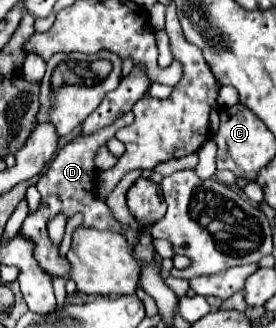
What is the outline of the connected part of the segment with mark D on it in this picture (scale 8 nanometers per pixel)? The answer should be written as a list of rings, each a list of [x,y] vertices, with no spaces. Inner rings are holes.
[[[130,111],[121,116],[115,123],[107,127],[103,127],[101,131],[97,131],[95,135],[89,135],[89,137],[79,137],[75,141],[71,141],[69,145],[65,145],[57,157],[51,161],[51,167],[45,171],[45,175],[39,177],[37,181],[37,189],[41,193],[41,205],[39,205],[39,211],[35,215],[29,215],[21,229],[19,229],[19,235],[29,239],[33,245],[35,245],[35,261],[39,263],[39,267],[49,273],[51,277],[67,277],[71,273],[71,263],[67,261],[67,257],[59,255],[59,247],[53,245],[53,241],[49,241],[49,233],[47,233],[47,223],[63,213],[67,219],[73,217],[75,213],[81,213],[83,215],[83,223],[81,227],[95,227],[99,231],[113,231],[113,233],[121,233],[125,235],[129,225],[123,225],[119,223],[115,217],[113,217],[113,211],[103,203],[103,201],[97,201],[97,189],[95,189],[95,155],[97,155],[97,149],[101,145],[105,145],[107,141],[115,136],[117,130],[130,125],[134,121],[134,114]]]

